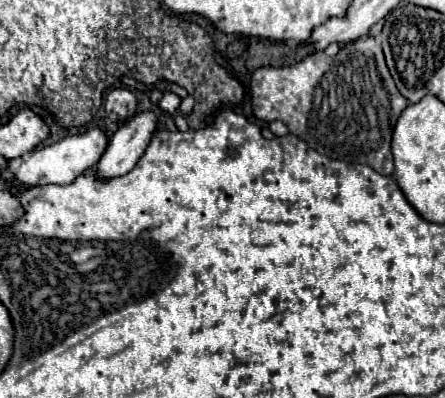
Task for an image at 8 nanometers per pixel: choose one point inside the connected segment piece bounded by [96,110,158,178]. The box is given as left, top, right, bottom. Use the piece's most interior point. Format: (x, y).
(127, 145)

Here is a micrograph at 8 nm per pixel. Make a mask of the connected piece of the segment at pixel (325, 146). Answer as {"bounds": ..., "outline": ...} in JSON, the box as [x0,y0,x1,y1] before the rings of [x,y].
{"bounds":[250,36,408,176],"outline":[[[370,36],[370,40],[368,38],[364,40],[364,50],[358,48],[356,42],[344,44],[336,56],[330,56],[330,68],[328,68],[326,52],[314,52],[292,66],[258,68],[252,74],[250,92],[252,92],[252,110],[258,120],[264,120],[264,122],[282,120],[294,136],[302,138],[316,152],[320,152],[328,158],[334,158],[334,160],[366,164],[384,176],[392,176],[392,172],[394,172],[394,162],[392,162],[392,152],[390,152],[392,128],[394,128],[402,108],[408,106],[408,102],[398,92],[398,88],[386,68],[380,42],[374,40],[372,36]]]}

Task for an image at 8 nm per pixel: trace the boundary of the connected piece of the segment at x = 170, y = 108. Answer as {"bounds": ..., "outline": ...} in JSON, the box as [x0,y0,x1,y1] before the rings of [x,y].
{"bounds":[160,92,180,114],"outline":[[[166,92],[164,98],[162,98],[162,102],[160,102],[160,108],[164,108],[164,112],[172,114],[172,112],[176,112],[178,104],[180,104],[180,98],[176,94],[172,94],[172,92]]]}

